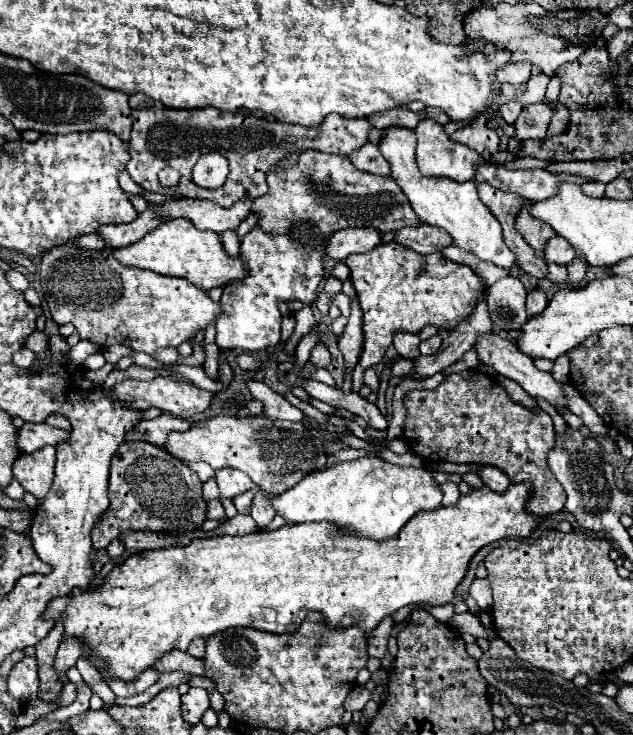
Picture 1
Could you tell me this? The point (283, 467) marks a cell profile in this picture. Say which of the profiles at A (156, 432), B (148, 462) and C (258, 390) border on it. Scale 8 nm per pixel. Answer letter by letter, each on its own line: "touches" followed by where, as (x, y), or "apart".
A: touches (174, 431)
B: touches (173, 456)
C: touches (282, 419)

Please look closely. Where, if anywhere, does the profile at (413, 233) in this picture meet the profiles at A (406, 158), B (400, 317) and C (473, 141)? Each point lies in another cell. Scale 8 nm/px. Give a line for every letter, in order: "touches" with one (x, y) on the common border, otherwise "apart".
A: touches (440, 228)
B: touches (416, 251)
C: apart

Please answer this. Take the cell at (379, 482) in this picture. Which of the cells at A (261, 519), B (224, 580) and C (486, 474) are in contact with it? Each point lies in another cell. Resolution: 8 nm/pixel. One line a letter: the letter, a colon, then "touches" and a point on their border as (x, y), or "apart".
A: touches (272, 505)
B: touches (360, 533)
C: apart

